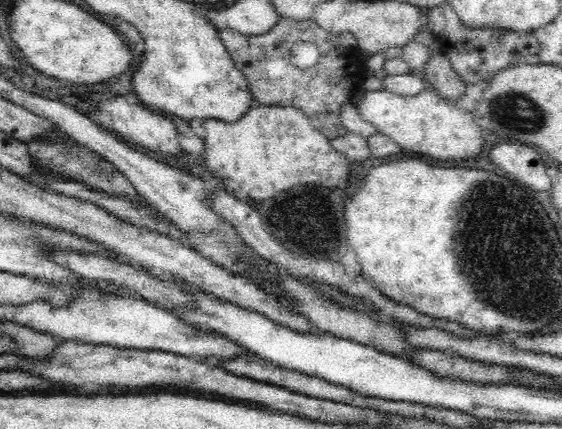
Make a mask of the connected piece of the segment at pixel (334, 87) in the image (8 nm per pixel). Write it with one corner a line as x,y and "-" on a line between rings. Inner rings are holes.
280,19
271,29
259,35
243,35
231,29
218,29
217,34
235,67
247,79
256,104
296,107
328,139
348,132
339,120
339,109
344,103
351,102
356,93
355,86
361,86
370,73
368,69
365,69
365,73
359,73
359,69
355,71
355,65
359,67
359,59
355,57
359,54
358,49
345,47
338,36
323,30
313,19
-
297,41
311,42
317,46
319,59
315,65
307,69
293,65
291,52

